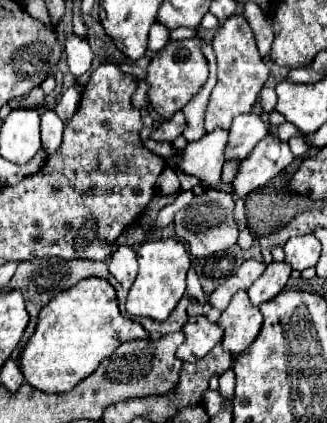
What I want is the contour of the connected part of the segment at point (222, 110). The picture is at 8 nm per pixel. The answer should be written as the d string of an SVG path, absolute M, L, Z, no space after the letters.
M230 16L216 30L212 48L218 60L218 84L210 94L210 102L206 110L206 132L212 132L216 128L228 130L236 116L250 112L268 78L268 66L264 64L258 52L252 28L244 16Z

